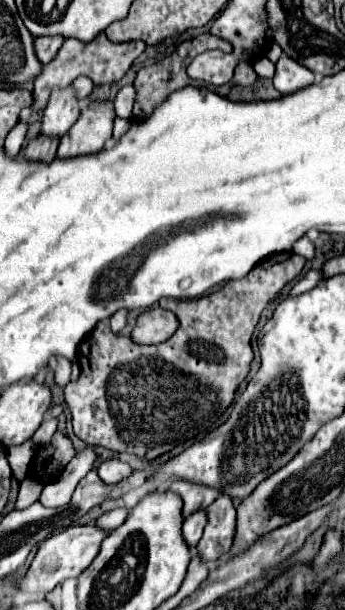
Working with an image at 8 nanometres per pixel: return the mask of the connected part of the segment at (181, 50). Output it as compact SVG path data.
M203 33L203 35L199 35L199 37L191 39L191 41L183 41L183 43L181 43L171 55L167 55L163 61L155 63L155 65L151 65L151 67L139 69L139 73L137 73L137 77L135 77L135 83L133 83L135 89L137 89L137 99L135 99L135 107L133 107L133 117L131 117L131 119L133 119L135 123L145 121L147 117L151 117L151 113L155 111L155 107L161 105L161 103L169 97L169 93L179 91L179 89L191 85L193 81L189 81L187 65L193 61L193 57L197 57L197 55L209 51L209 49L219 49L219 51L223 51L223 53L233 53L233 47L231 47L227 41L221 41L221 39L213 37L211 33Z

